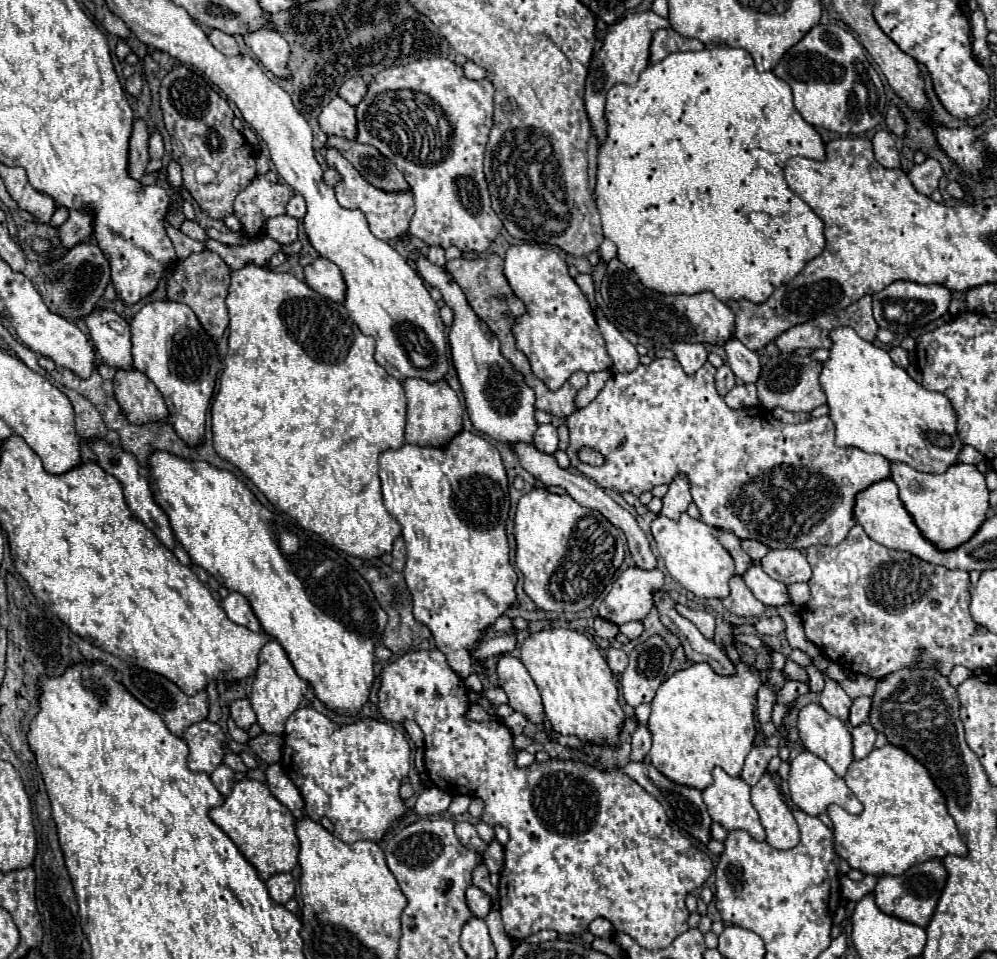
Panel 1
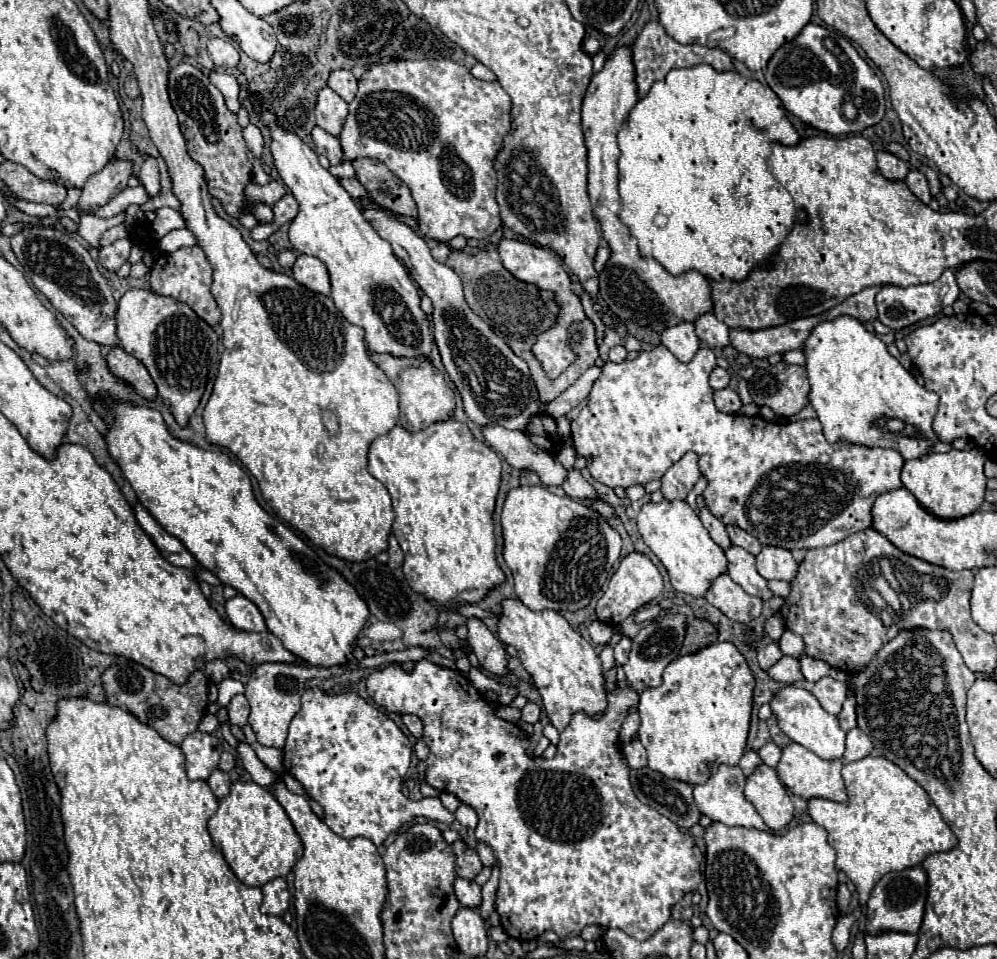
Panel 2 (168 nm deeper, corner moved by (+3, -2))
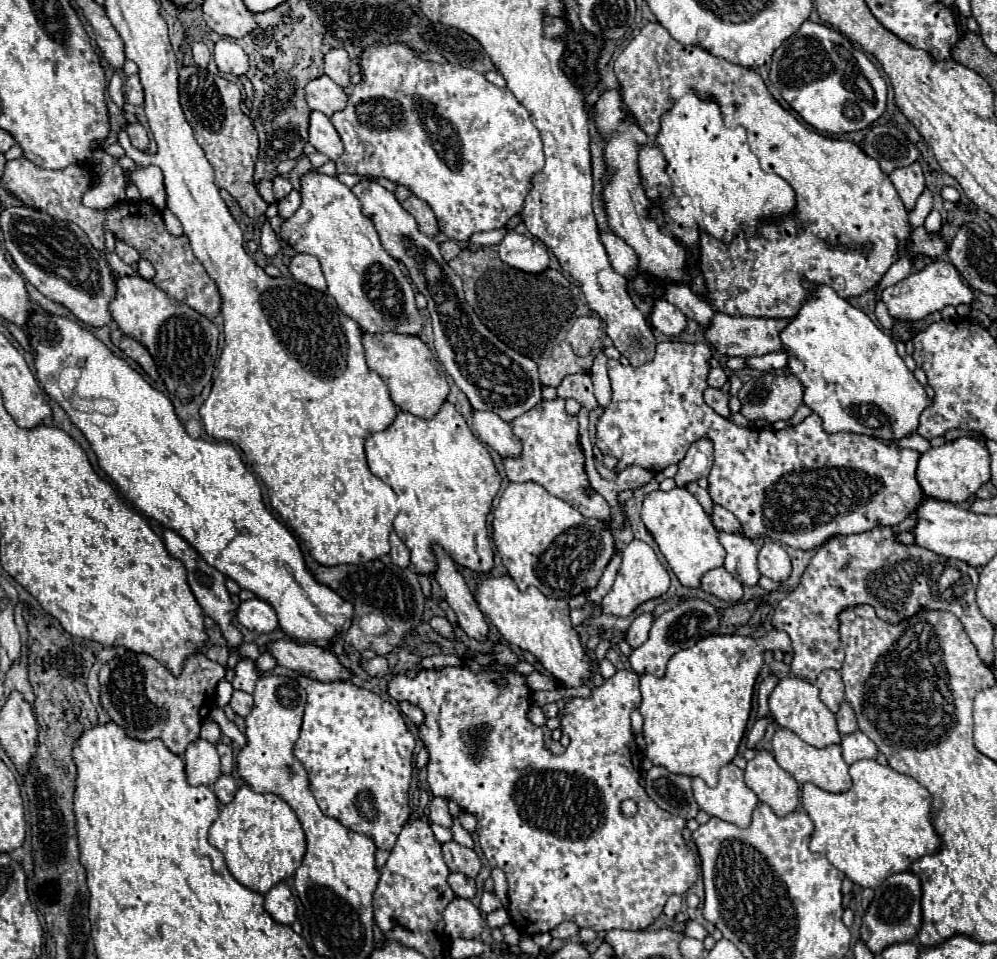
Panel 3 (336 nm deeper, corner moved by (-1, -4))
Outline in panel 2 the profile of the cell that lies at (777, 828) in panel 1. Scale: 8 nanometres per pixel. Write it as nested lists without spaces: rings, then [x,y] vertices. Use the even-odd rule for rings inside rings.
[[[765,763],[757,765],[747,777],[745,797],[771,829],[781,829],[793,819],[793,801],[777,777],[777,771]]]

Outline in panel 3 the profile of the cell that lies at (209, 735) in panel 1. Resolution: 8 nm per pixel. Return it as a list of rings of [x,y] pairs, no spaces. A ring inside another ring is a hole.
[[[195,739],[185,751],[185,773],[191,785],[213,785],[219,773],[219,755],[213,743]]]

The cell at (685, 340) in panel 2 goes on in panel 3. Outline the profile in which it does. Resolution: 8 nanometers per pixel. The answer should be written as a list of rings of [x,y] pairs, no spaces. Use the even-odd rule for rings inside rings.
[[[659,301],[655,303],[653,307],[653,313],[651,313],[651,323],[657,331],[661,331],[663,335],[675,339],[675,337],[681,337],[681,333],[685,331],[687,327],[687,317],[671,303],[667,301]]]

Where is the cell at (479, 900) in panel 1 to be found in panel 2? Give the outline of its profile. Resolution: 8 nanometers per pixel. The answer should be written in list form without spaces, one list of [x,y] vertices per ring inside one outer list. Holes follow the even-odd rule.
[[[457,877],[453,883],[453,889],[455,889],[455,895],[463,907],[475,909],[481,905],[481,887],[475,881]]]

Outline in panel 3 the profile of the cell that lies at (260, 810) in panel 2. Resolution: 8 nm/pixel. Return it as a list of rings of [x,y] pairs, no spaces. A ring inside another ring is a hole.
[[[249,785],[239,787],[235,799],[221,807],[219,817],[209,827],[209,843],[225,855],[231,875],[261,895],[291,877],[305,855],[305,833],[291,807],[281,797],[257,793]]]

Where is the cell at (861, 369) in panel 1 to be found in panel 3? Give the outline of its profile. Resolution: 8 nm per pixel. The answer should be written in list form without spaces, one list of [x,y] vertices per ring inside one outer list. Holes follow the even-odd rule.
[[[805,283],[805,287],[813,289],[813,297],[801,307],[799,315],[781,335],[783,347],[789,353],[787,369],[789,373],[797,375],[805,387],[803,403],[823,419],[823,429],[831,435],[859,433],[881,441],[899,441],[903,437],[915,435],[923,409],[933,401],[927,397],[913,371],[909,371],[903,359],[897,355],[891,337],[887,337],[863,311],[841,299],[831,287],[813,287],[809,283]]]

